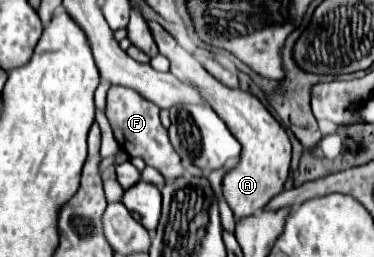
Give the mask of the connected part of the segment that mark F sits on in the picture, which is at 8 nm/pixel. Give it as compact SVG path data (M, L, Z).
M111 86L109 94L107 94L105 112L111 122L115 140L129 156L143 158L145 164L157 168L167 182L171 182L171 178L179 178L185 174L185 168L181 166L181 158L179 158L179 154L175 154L175 150L169 142L167 130L163 128L163 124L159 120L159 108L153 102L145 100L135 90L129 90L123 86Z

